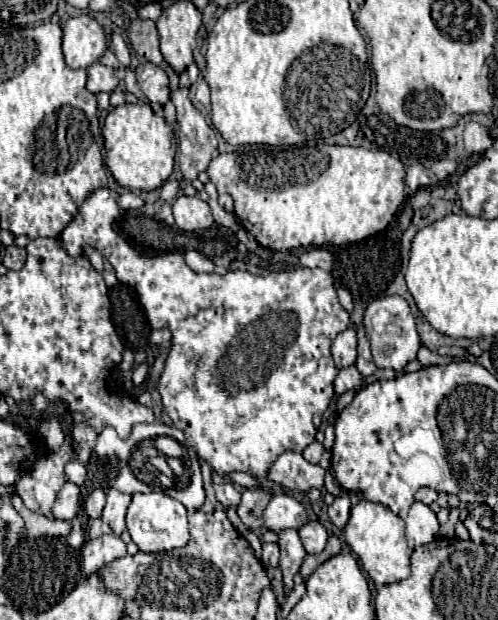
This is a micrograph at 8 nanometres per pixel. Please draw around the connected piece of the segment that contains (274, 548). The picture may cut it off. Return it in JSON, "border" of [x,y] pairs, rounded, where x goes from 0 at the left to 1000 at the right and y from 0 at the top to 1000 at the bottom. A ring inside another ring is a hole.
{"border":[[[528,877],[528,906],[536,913],[560,910],[560,881],[556,877]]]}

